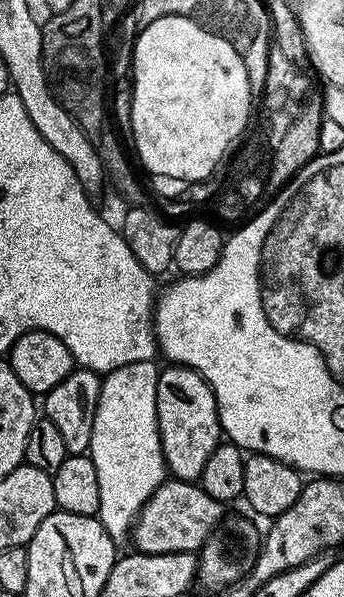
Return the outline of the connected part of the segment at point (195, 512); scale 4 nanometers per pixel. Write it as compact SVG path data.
M165 479L154 490L154 494L142 506L134 524L135 551L150 554L171 552L195 552L207 542L207 538L221 524L226 516L225 505L210 498L199 483L190 480Z

